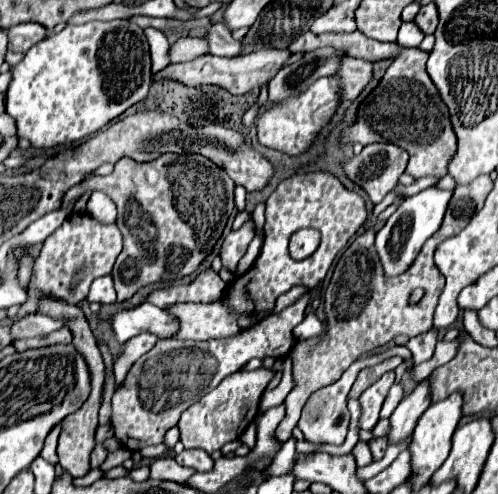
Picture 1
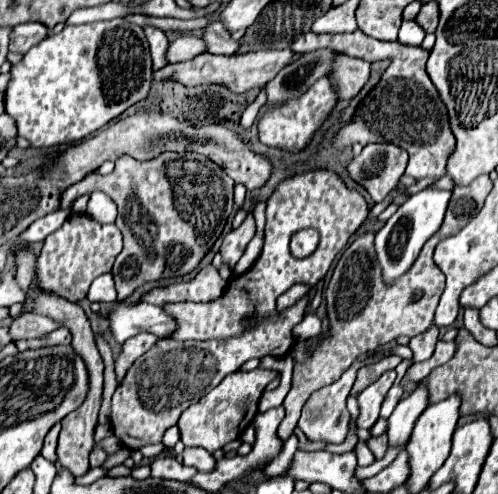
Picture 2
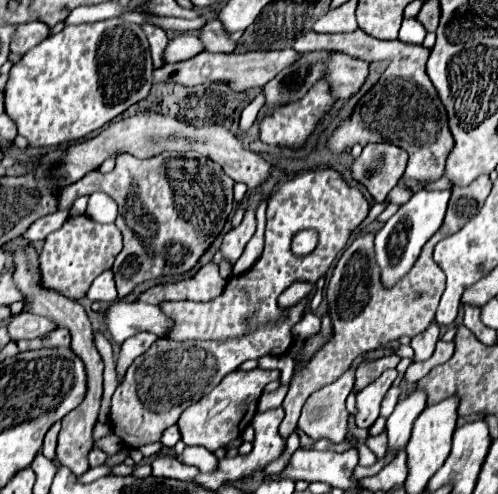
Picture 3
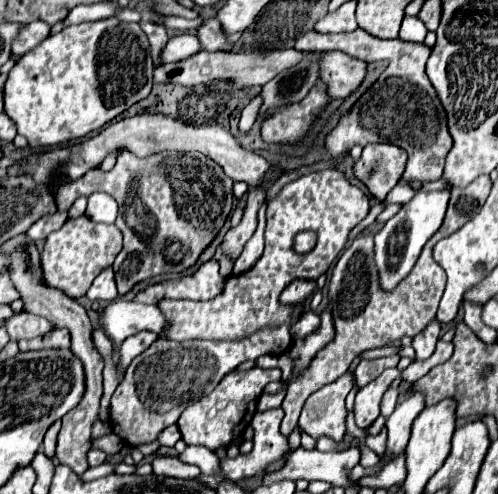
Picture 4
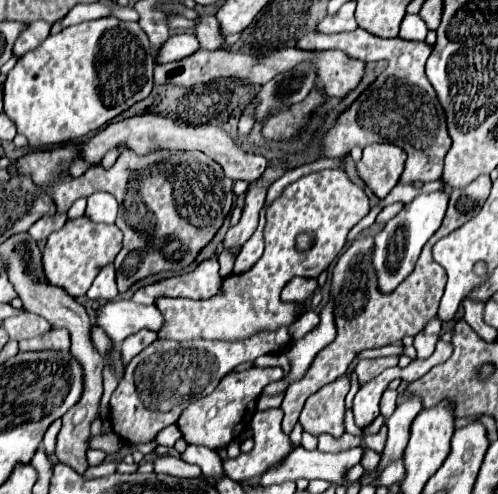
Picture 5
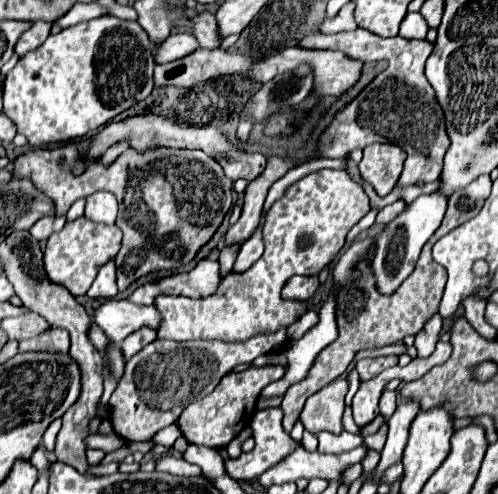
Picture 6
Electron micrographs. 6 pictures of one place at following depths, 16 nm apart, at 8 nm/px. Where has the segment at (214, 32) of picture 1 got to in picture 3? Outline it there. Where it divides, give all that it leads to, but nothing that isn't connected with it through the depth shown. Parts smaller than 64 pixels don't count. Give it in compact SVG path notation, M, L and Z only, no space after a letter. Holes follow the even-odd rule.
M208 20L208 24L202 28L200 38L204 40L204 46L208 52L218 52L218 54L232 54L236 50L236 42L230 40L228 32L224 30L220 20Z

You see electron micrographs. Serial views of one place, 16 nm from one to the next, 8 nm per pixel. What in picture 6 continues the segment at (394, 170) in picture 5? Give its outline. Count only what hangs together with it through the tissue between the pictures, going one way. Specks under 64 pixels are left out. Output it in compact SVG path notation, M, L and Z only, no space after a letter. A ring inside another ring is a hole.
M370 144L364 148L364 156L358 164L358 172L366 182L372 184L372 188L378 196L386 196L396 186L396 182L402 174L404 160L406 160L406 152L394 144Z

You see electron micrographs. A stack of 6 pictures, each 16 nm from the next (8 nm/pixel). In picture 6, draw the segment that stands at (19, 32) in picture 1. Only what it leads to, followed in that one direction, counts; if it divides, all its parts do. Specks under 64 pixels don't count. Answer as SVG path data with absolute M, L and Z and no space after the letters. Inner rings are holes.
M32 22L32 26L26 32L22 32L20 40L16 42L14 52L18 56L24 56L26 52L38 48L50 36L50 26L52 24L48 24L48 22Z

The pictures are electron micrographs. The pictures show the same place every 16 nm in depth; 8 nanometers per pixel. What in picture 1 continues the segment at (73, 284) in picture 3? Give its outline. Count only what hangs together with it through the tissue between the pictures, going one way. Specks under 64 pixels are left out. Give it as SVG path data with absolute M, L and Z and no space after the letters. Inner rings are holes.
M72 212L64 222L62 222L62 226L60 228L56 228L48 238L46 238L46 242L42 244L42 250L40 250L40 256L34 260L34 268L32 268L32 276L30 276L30 282L28 282L28 302L24 304L24 306L20 306L20 310L18 310L18 314L16 314L16 318L12 320L12 322L16 322L16 320L20 320L20 318L24 318L24 316L28 316L28 314L34 314L36 310L38 310L38 300L42 298L42 296L48 296L48 298L56 298L56 300L64 300L66 304L72 304L72 306L76 306L76 304L80 304L82 300L86 300L86 296L88 296L88 290L90 290L90 284L96 280L96 278L100 278L100 276L106 276L106 274L110 274L112 272L112 266L114 266L114 262L116 262L116 258L118 258L118 254L120 254L120 250L122 250L122 234L120 234L120 230L118 230L118 226L116 224L104 224L104 222L98 222L96 218L92 218L88 212Z

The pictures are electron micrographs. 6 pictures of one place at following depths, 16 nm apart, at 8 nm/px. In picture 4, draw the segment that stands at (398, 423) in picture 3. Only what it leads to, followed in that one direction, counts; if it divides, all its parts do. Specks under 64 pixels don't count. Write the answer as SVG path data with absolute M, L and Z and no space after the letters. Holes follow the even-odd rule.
M412 392L408 398L404 398L396 410L392 412L392 416L386 420L386 428L388 428L388 448L386 448L386 456L396 458L408 444L410 440L410 428L414 418L424 410L424 394L422 392Z

